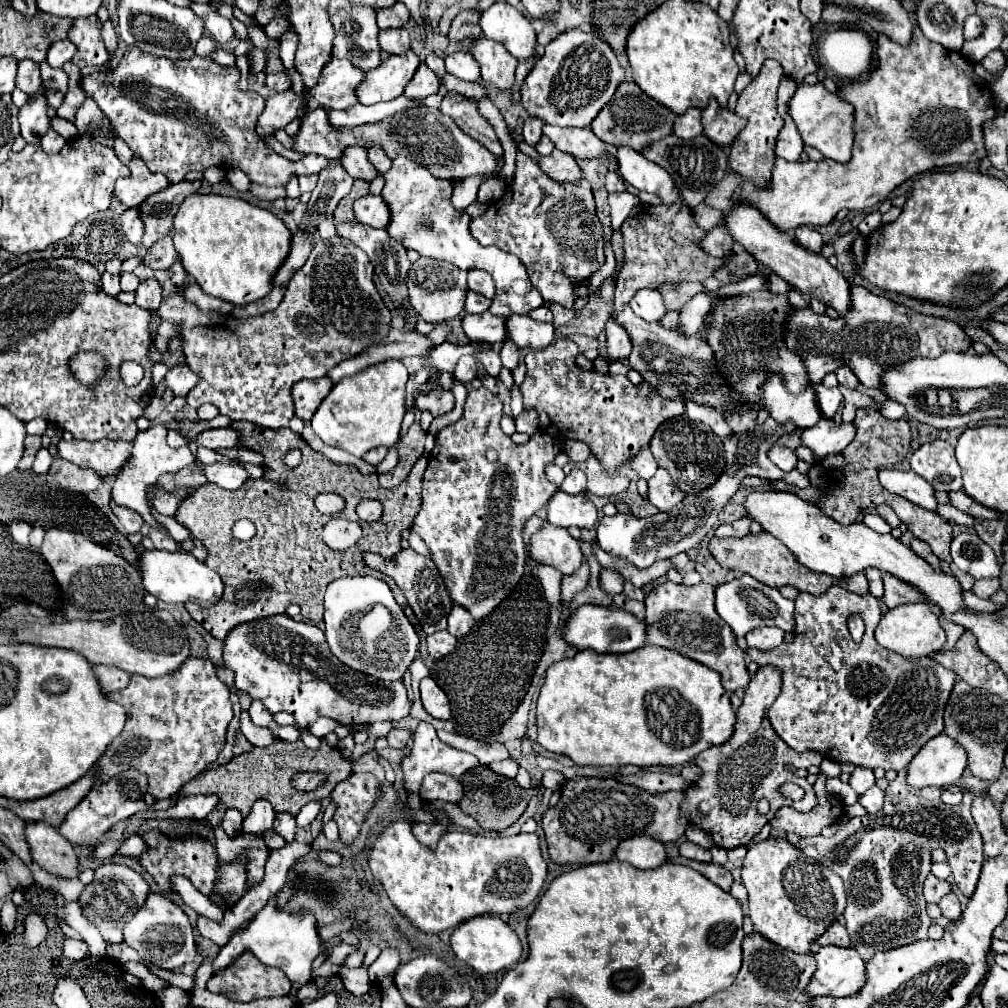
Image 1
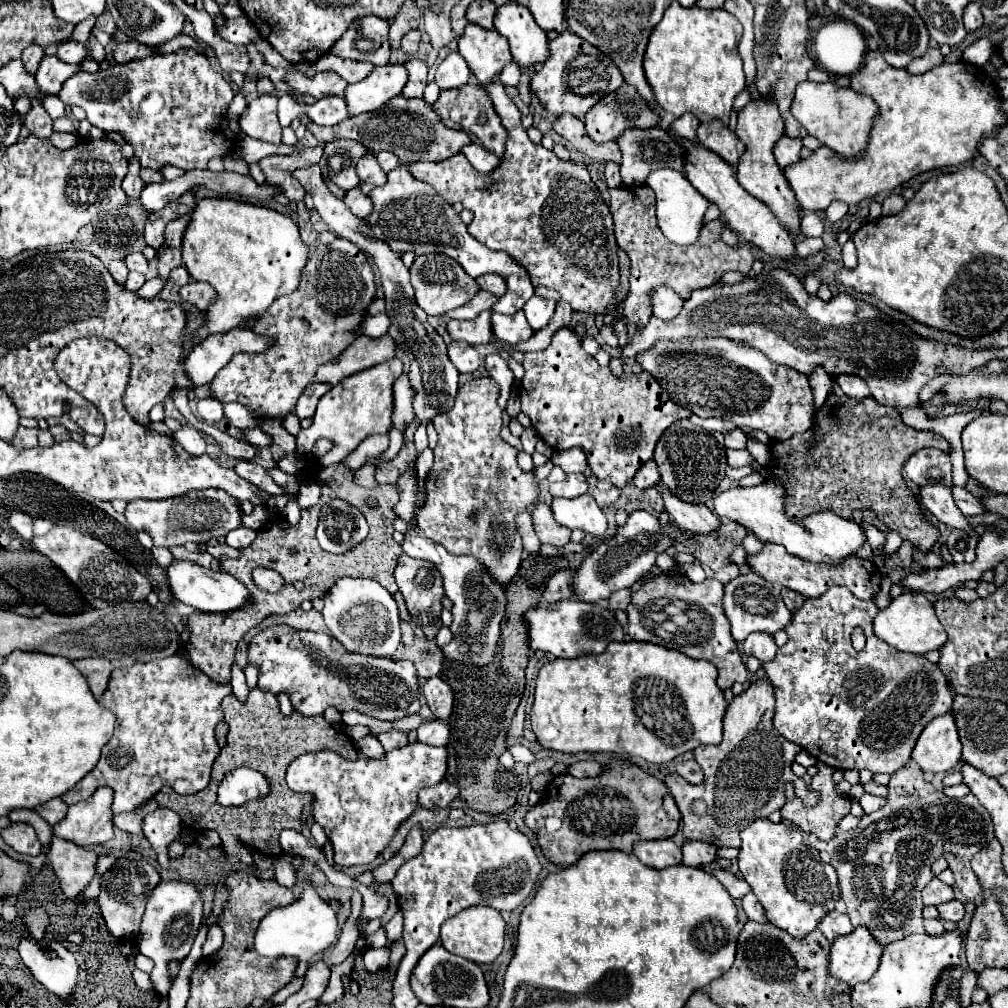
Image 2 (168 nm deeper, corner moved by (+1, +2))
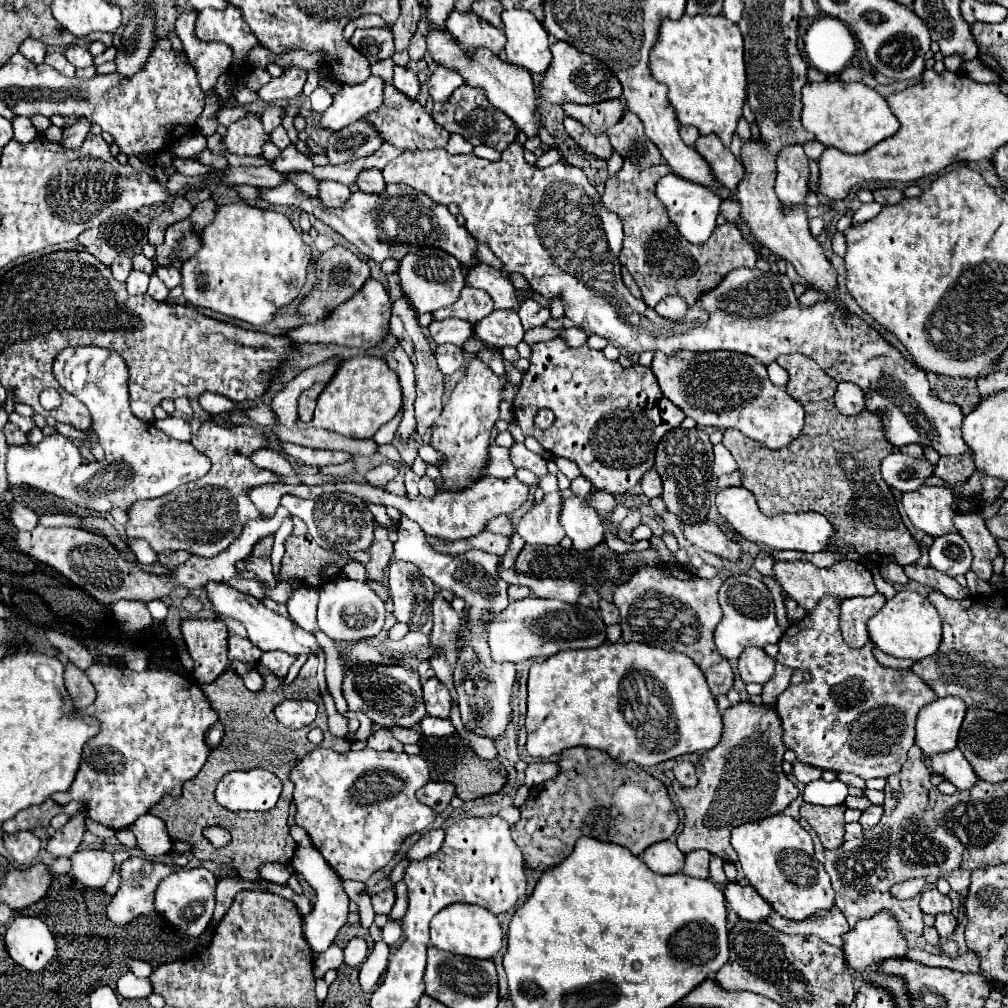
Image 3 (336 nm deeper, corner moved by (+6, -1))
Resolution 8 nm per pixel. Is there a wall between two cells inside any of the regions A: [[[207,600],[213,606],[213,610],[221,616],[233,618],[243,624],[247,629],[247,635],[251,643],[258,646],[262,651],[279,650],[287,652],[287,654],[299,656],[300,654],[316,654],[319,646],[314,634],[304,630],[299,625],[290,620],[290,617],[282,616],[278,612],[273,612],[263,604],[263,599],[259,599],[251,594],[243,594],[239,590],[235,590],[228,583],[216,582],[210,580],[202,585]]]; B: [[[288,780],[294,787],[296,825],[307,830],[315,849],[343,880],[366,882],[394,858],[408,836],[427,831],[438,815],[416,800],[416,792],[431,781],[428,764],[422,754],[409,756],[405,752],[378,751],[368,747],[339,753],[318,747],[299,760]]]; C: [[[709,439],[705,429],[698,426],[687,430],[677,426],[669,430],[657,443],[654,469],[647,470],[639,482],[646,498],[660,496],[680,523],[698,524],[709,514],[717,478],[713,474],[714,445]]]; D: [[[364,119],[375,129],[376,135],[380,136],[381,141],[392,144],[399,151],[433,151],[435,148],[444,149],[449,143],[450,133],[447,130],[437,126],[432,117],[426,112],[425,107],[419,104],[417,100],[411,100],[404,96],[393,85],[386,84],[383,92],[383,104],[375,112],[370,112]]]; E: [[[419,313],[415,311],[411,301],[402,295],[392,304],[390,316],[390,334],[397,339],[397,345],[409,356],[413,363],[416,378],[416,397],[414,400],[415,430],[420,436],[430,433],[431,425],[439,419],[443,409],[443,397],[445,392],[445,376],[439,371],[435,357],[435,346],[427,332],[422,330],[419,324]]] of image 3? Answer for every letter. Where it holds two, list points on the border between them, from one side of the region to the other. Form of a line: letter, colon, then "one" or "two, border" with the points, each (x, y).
A: one
B: one
C: two, border (655, 469), (661, 481), (660, 495)
D: one
E: one

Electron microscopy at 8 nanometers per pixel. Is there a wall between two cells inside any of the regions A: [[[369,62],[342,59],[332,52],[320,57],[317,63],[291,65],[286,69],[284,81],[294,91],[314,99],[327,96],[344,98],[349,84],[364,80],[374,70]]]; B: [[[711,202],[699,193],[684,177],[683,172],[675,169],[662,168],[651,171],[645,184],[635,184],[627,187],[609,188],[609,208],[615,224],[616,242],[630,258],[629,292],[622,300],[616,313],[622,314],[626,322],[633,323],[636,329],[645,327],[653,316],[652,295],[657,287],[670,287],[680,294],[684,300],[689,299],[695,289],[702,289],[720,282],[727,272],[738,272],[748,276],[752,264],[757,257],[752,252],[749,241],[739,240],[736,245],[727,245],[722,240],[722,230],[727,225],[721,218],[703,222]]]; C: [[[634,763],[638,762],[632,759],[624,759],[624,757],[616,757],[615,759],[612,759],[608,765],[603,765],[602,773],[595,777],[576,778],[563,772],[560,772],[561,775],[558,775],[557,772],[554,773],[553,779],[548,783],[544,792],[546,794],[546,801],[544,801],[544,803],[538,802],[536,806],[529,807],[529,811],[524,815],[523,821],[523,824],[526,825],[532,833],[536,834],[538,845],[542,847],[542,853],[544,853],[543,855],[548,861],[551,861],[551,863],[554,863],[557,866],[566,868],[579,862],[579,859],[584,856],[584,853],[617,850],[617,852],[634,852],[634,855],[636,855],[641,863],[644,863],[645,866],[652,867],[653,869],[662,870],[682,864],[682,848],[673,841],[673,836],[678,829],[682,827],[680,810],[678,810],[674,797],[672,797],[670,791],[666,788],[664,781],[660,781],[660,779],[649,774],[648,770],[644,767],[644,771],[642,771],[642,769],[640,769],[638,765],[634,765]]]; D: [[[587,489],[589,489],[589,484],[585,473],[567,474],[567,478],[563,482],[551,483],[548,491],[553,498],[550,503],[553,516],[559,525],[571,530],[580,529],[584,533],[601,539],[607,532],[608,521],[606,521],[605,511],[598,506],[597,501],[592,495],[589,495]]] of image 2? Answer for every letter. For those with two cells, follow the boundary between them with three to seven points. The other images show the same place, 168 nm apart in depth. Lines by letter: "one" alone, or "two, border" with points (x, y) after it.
A: two, border (295, 65), (307, 75), (312, 75), (322, 69), (333, 69), (348, 84)
B: two, border (645, 184), (654, 194), (659, 229), (675, 244), (692, 244), (704, 223)
C: two, border (672, 838), (638, 840), (632, 846), (633, 851)
D: two, border (587, 492), (574, 498), (553, 498)

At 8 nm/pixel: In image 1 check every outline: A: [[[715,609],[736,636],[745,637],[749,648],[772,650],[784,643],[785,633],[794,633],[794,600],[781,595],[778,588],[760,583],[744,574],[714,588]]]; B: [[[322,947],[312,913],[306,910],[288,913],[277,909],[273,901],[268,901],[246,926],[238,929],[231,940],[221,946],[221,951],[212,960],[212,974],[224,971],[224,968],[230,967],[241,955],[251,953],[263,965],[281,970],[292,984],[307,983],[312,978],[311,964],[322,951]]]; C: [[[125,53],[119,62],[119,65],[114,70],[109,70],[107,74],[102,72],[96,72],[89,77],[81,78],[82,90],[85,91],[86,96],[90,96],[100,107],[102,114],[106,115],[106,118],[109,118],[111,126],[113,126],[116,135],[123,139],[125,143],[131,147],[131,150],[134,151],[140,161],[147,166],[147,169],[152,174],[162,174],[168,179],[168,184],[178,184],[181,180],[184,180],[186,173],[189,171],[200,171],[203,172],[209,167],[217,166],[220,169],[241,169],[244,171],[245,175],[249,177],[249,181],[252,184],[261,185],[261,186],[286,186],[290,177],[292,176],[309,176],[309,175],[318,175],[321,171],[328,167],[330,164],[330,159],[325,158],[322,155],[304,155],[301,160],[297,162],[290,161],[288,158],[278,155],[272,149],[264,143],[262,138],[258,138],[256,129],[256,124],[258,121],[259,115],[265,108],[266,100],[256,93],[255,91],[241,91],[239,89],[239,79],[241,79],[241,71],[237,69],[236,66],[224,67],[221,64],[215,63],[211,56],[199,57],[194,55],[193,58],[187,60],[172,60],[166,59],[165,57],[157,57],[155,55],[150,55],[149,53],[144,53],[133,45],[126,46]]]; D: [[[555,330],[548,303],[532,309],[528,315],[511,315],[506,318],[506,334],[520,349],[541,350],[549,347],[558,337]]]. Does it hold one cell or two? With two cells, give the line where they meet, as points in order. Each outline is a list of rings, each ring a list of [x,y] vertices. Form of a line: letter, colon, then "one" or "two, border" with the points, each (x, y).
A: two, border (785, 632), (778, 626), (764, 625), (753, 628), (744, 636)
B: one
C: one
D: two, border (528, 313), (534, 320), (550, 322), (552, 324)

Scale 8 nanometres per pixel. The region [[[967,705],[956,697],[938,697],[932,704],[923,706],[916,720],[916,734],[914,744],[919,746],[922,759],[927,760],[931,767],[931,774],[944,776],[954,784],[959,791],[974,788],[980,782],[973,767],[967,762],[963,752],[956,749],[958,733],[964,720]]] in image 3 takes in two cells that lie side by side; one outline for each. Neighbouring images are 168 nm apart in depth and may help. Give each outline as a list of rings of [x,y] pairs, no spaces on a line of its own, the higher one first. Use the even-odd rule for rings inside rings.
[[[938,697],[932,704],[923,706],[916,720],[914,744],[919,746],[922,759],[928,760],[936,755],[946,755],[956,749],[958,733],[964,720],[967,705],[956,697]]]
[[[958,749],[946,753],[946,755],[936,755],[934,758],[928,759],[927,763],[932,769],[931,774],[944,776],[959,791],[974,788],[980,782],[963,752]]]

